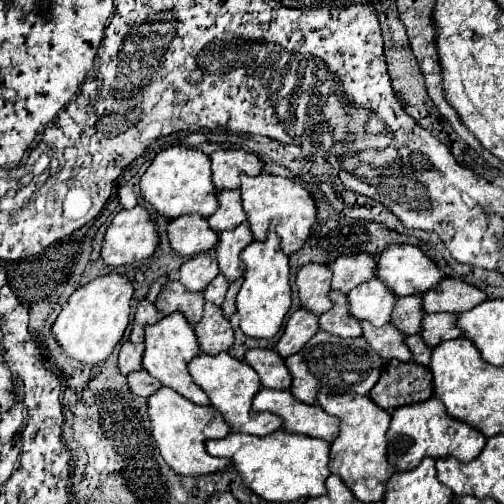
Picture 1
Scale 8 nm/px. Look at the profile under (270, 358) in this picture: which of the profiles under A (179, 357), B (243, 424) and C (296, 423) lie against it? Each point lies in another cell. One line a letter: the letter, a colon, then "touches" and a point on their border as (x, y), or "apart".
A: apart
B: touches (254, 371)
C: touches (274, 389)

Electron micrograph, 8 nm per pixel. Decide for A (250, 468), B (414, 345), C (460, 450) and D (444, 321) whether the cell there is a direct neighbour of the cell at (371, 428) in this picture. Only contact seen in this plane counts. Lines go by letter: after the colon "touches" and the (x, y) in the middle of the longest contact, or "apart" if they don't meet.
A: touches (328, 459)
B: apart
C: touches (386, 444)
D: apart

